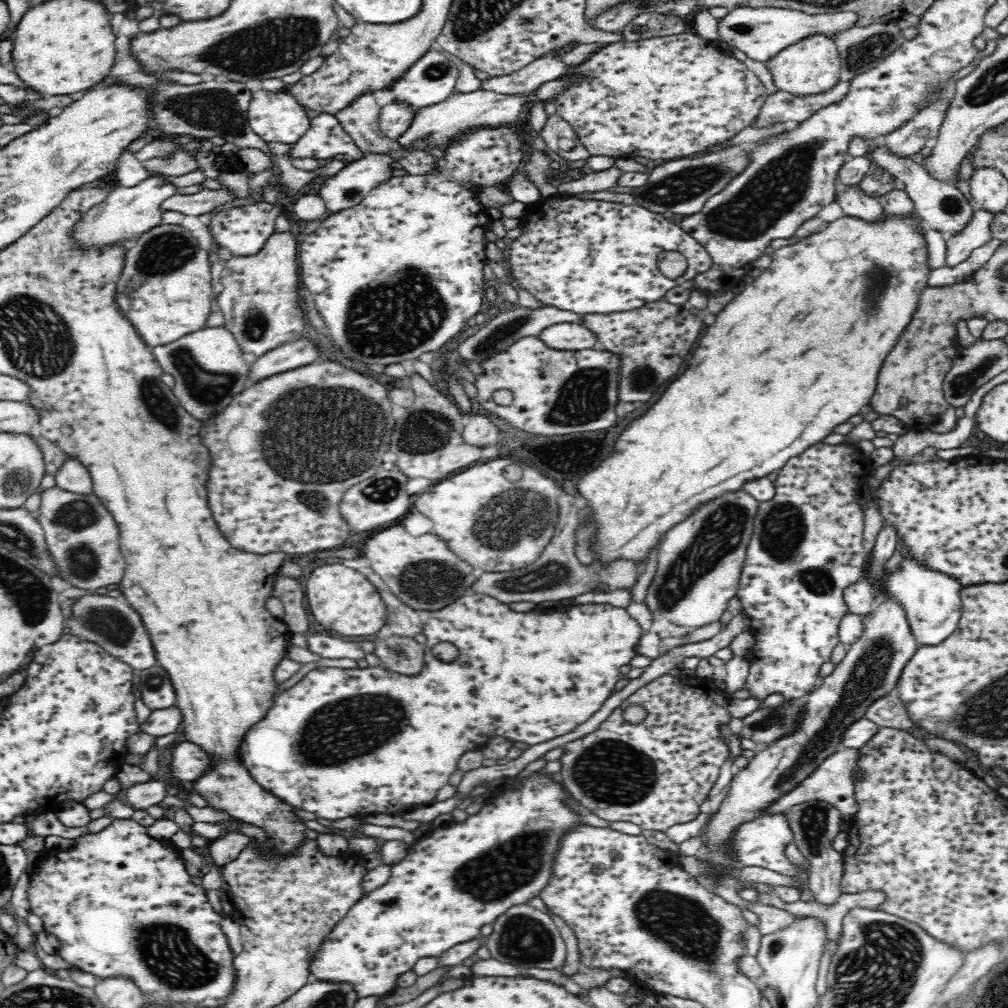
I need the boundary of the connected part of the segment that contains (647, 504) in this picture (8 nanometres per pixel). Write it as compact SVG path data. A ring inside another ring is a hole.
M912 210L908 216L895 216L884 212L882 218L878 220L862 220L855 216L842 216L832 222L825 224L822 228L801 238L797 244L780 248L780 250L771 250L772 264L762 272L758 278L755 278L752 284L743 285L736 289L738 294L724 310L716 315L716 320L700 338L700 344L694 352L694 356L680 374L678 380L674 380L668 390L662 394L662 397L648 410L646 416L634 420L618 438L616 442L616 454L610 456L596 468L594 472L586 474L578 482L580 494L588 500L592 506L592 518L594 524L598 524L598 542L595 546L595 554L603 560L610 562L617 557L629 558L630 560L646 560L648 552L658 544L674 524L682 522L694 508L700 504L726 494L734 490L742 489L744 482L752 478L762 478L780 470L790 458L802 454L809 446L820 442L822 438L832 433L832 428L838 424L846 423L846 420L855 414L864 411L874 395L877 379L884 358L888 352L896 346L898 336L904 329L907 329L914 318L920 306L920 297L922 292L928 288L928 280L931 275L931 266L929 265L929 252L927 250L927 241L925 232L927 226L923 218Z

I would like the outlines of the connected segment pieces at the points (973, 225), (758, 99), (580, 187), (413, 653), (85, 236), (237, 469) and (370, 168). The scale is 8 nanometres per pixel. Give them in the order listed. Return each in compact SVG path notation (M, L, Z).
M977 208L958 234L947 236L946 266L956 266L964 262L973 250L989 243L993 239L990 225L1000 213L1002 212L990 212Z
M683 32L676 35L664 36L664 38L640 40L640 42L619 41L602 47L575 68L577 72L581 72L581 76L585 76L587 79L579 85L574 85L567 91L564 91L559 97L553 100L553 103L556 106L556 112L564 117L570 126L573 126L575 133L578 135L579 142L589 150L591 156L614 156L616 158L636 158L636 156L644 156L644 158L649 158L650 160L662 158L662 160L666 161L697 156L708 148L708 146L712 146L716 142L732 139L740 130L746 128L760 114L762 105L769 97L760 79L743 62L735 59L732 54L719 50L712 42L706 41L694 33Z
M616 165L599 172L594 171L584 178L562 183L559 187L560 194L568 196L580 192L602 192L608 188L616 189L614 182L620 178L622 170Z
M393 635L385 640L377 639L375 642L376 656L382 660L388 671L407 677L421 673L425 652L415 639Z
M150 172L146 180L140 184L126 188L118 185L109 194L105 201L92 207L78 222L73 230L73 238L78 241L81 248L96 247L133 243L139 235L148 232L155 225L161 224L163 208L162 202L176 193L180 187L173 182L167 181L161 173Z
M325 360L294 370L286 370L280 374L274 374L264 381L252 383L240 394L236 394L232 402L218 414L214 414L208 420L202 420L199 435L202 438L202 444L210 450L210 458L212 458L212 468L210 468L210 472L207 472L208 506L214 514L218 529L224 538L227 538L228 543L245 553L286 553L302 557L312 556L322 550L342 547L346 538L352 533L348 521L341 515L341 502L344 493L355 484L368 480L380 470L382 457L389 451L389 444L392 442L395 420L392 417L393 404L388 398L390 389L378 384L374 378L362 376L360 372L337 361Z
M366 154L364 158L346 165L335 176L324 178L318 194L331 213L340 212L356 206L380 182L388 180L388 172L394 167L397 167L397 162L388 155Z

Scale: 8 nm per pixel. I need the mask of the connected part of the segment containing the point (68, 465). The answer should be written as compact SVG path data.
M70 457L55 474L56 486L66 492L89 495L93 492L90 473L78 459Z

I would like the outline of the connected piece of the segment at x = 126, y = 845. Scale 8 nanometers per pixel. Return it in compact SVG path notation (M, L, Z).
M116 818L110 826L100 832L79 833L72 842L72 846L52 851L44 851L42 862L36 866L37 870L29 878L27 897L30 903L30 911L43 920L44 931L53 934L60 940L58 956L62 956L68 964L76 966L82 972L90 972L98 978L110 978L110 976L130 976L138 988L146 994L146 1004L158 1004L160 1006L172 1003L194 1003L198 1004L206 998L230 998L233 986L236 982L236 971L233 965L234 954L230 948L228 939L221 927L224 919L223 913L214 911L212 904L208 901L206 889L203 886L192 883L191 876L185 867L181 852L168 842L153 839L147 828L140 825L136 820L127 818Z

